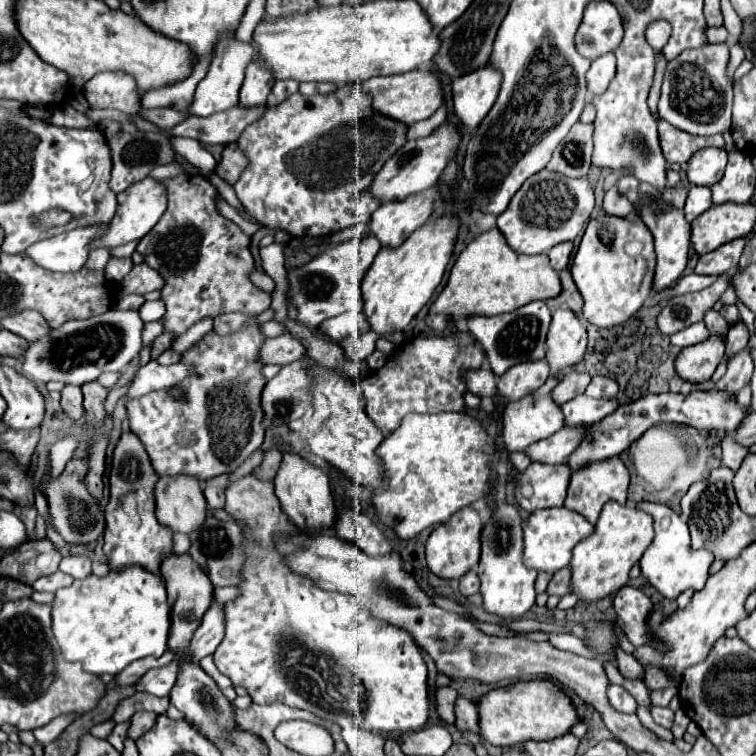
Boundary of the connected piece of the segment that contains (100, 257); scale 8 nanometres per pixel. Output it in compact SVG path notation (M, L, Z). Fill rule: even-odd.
M105 247L95 249L95 251L89 253L89 263L85 267L89 267L89 269L101 269L109 261L109 257L111 257L111 249L105 249Z

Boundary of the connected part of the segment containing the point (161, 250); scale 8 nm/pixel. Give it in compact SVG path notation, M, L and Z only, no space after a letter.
M179 175L175 179L163 181L169 189L169 205L159 223L141 239L137 251L145 255L145 263L161 271L167 279L163 291L163 301L167 305L165 329L175 335L185 333L193 323L205 317L217 317L231 311L241 311L247 315L259 315L271 307L271 295L251 283L251 273L255 271L255 259L249 251L251 237L245 235L233 221L225 219L217 209L217 187L211 185L201 175Z

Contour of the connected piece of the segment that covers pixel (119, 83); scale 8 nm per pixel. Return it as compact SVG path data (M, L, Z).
M99 73L83 87L91 109L117 109L135 115L141 111L141 93L133 77L123 73Z

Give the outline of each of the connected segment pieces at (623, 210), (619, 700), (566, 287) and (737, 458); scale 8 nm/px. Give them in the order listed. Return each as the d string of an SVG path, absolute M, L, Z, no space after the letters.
M611 187L611 189L605 193L603 211L611 213L611 215L623 215L623 217L629 217L629 215L633 213L633 205L629 203L627 197L623 197L623 195L619 193L617 187Z
M609 685L607 695L609 695L609 701L615 709L627 713L627 695L631 695L629 691L625 691L621 685Z
M563 269L563 271L559 273L559 277L561 277L561 287L563 287L563 289L561 289L559 297L549 299L547 305L549 305L551 309L565 307L565 309L571 309L571 311L575 311L577 315L581 315L583 299L581 299L581 295L579 295L579 291L577 291L577 287L575 287L575 283L573 283L573 279L571 279L569 269Z
M725 434L722 443L722 457L721 461L725 467L729 467L731 471L737 471L743 457L749 453L747 447L741 447L735 439L731 439L731 436Z

